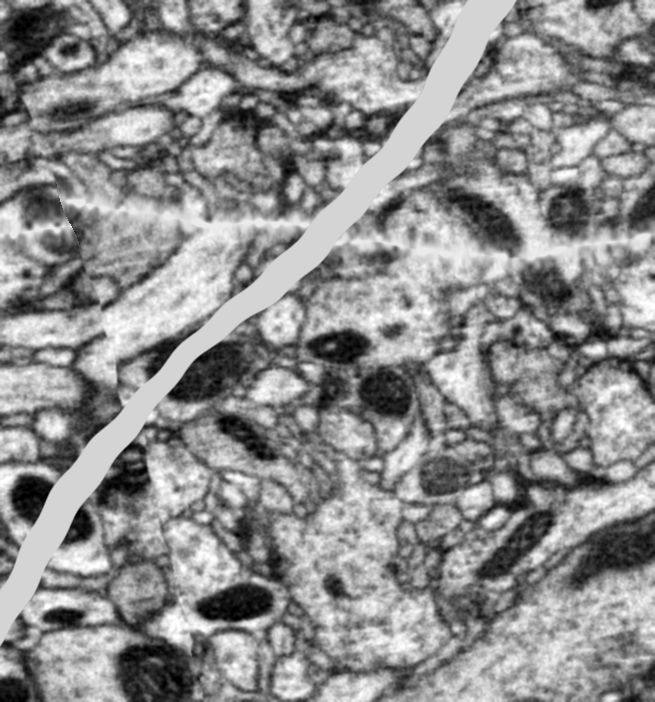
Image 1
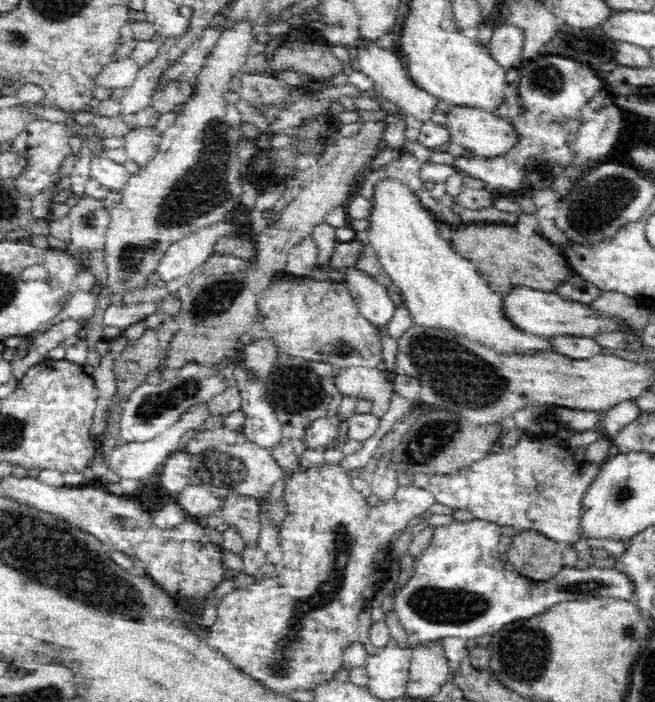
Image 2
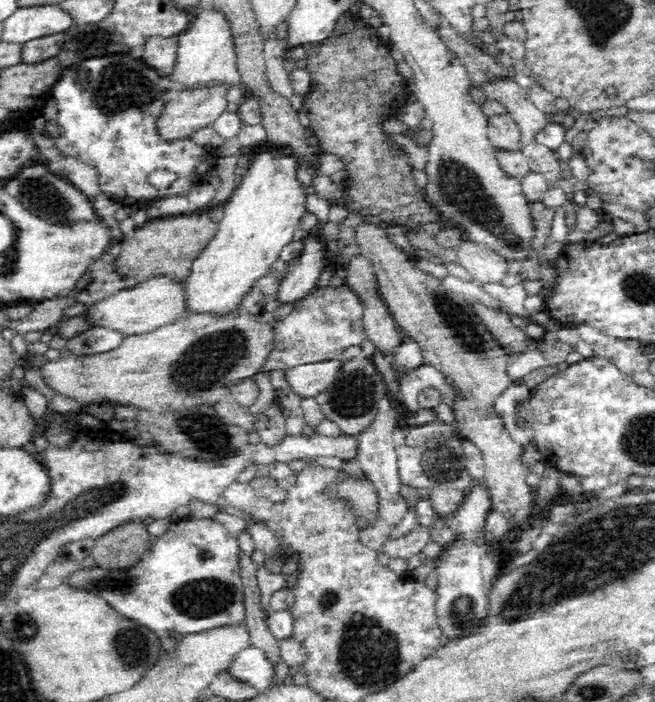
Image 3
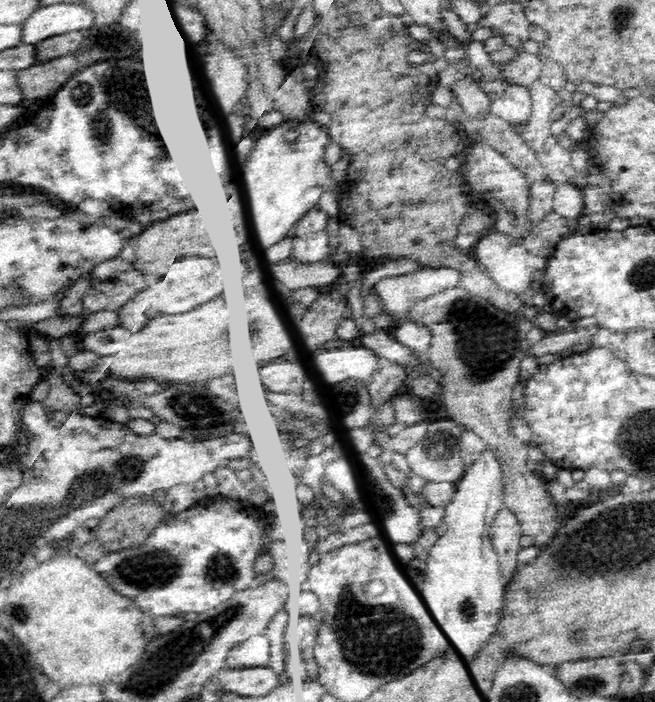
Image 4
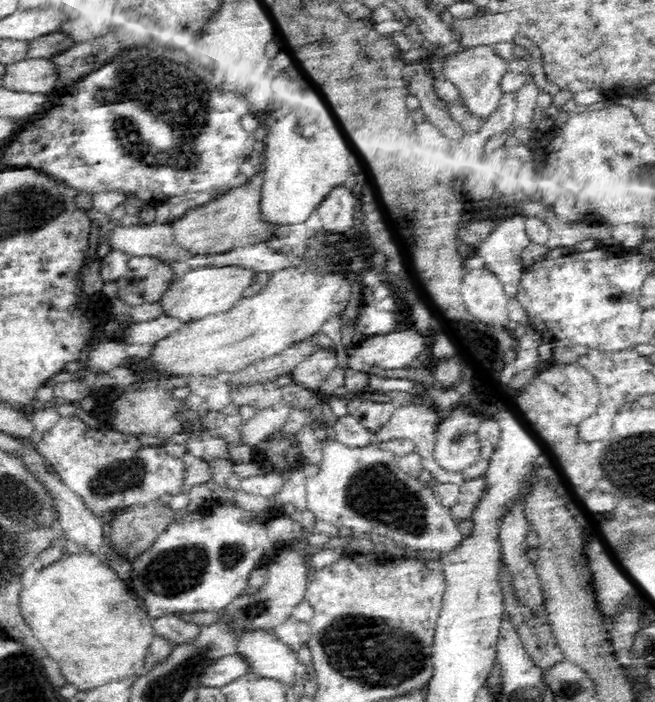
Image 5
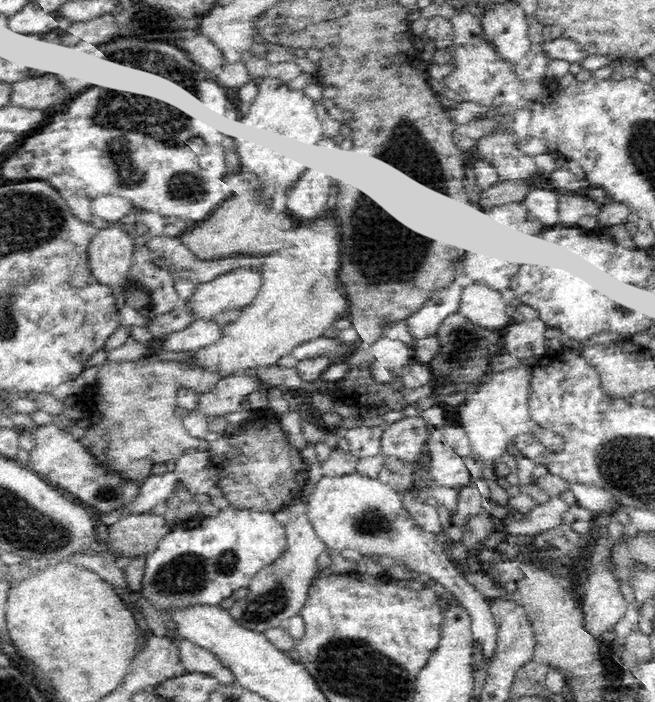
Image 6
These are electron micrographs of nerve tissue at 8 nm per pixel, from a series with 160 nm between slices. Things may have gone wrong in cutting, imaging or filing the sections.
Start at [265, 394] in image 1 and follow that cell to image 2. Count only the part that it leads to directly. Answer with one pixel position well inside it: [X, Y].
[366, 383]

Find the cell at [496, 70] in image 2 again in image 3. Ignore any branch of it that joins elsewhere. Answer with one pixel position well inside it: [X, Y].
[205, 54]

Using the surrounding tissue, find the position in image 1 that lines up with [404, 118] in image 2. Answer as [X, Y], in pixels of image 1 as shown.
[229, 96]

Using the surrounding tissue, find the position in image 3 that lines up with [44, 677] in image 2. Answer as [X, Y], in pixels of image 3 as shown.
[610, 677]

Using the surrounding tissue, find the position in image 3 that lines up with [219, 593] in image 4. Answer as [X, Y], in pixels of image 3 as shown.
[209, 606]

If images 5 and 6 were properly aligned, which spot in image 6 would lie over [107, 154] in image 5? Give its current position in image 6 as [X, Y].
[95, 171]

